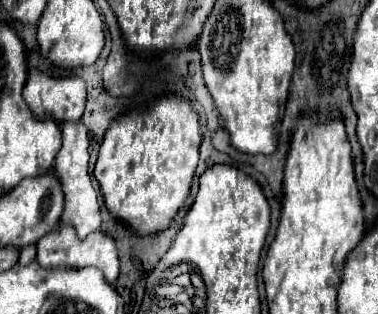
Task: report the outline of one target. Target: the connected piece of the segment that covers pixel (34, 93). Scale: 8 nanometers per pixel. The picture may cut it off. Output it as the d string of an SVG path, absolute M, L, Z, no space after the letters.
M31 72L23 88L23 100L37 118L51 118L57 124L77 122L85 110L85 82L77 76L49 78Z

